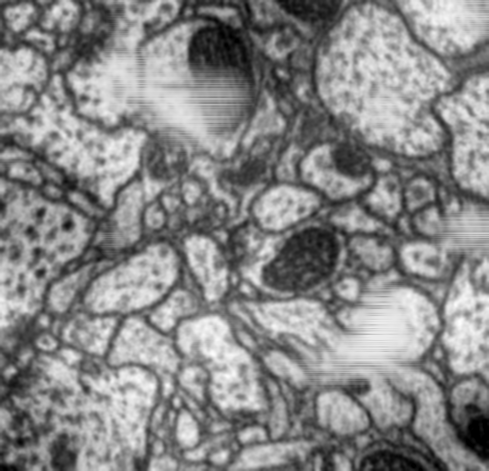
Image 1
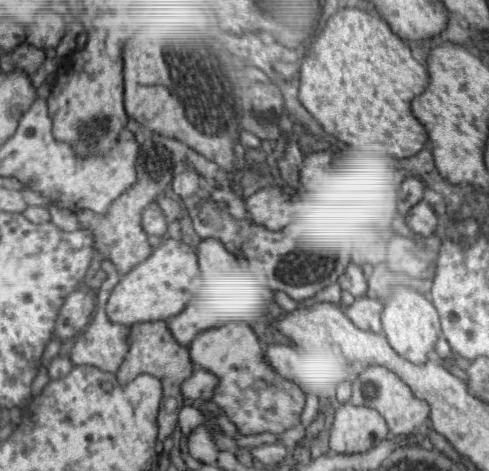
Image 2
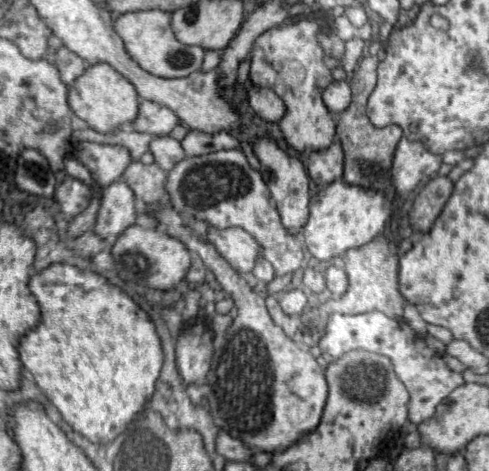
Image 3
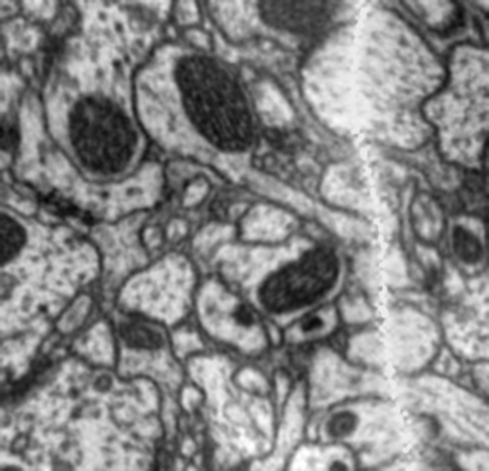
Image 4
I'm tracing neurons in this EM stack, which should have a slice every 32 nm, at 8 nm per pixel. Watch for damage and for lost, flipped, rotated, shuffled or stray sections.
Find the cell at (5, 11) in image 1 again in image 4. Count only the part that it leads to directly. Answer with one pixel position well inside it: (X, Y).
(0, 8)

